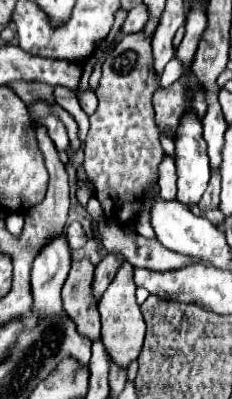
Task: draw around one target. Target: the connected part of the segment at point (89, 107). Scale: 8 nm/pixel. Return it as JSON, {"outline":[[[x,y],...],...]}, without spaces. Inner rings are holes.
{"outline":[[[87,90],[85,94],[81,94],[81,92],[77,92],[77,96],[79,96],[79,104],[81,104],[81,108],[87,112],[87,114],[93,114],[98,107],[98,99],[95,92],[91,92],[91,90]]]}

